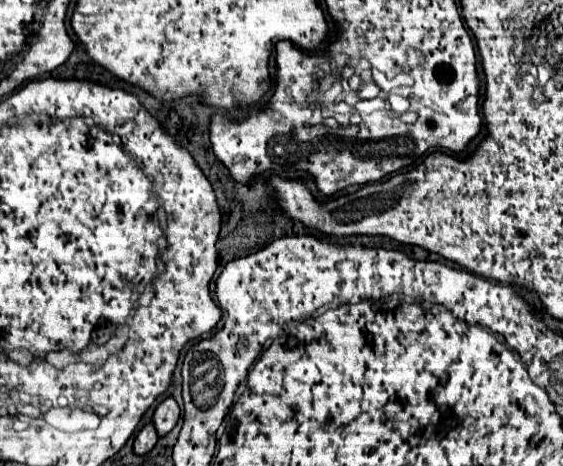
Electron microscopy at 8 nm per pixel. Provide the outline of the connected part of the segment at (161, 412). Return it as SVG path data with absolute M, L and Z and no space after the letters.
M165 397L159 405L157 405L157 409L155 409L155 415L153 415L153 423L155 423L155 427L157 427L157 433L159 435L165 435L165 433L169 433L173 427L175 427L175 423L177 423L177 419L179 419L179 405L177 405L177 401L175 401L175 397Z

